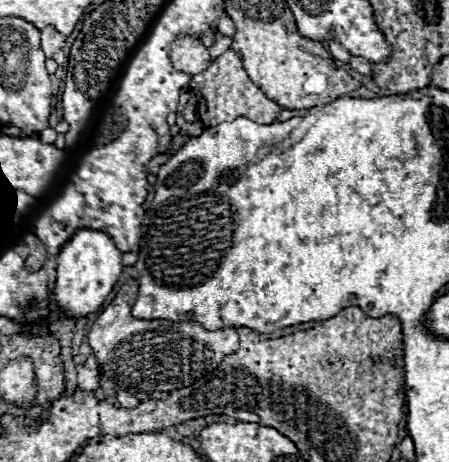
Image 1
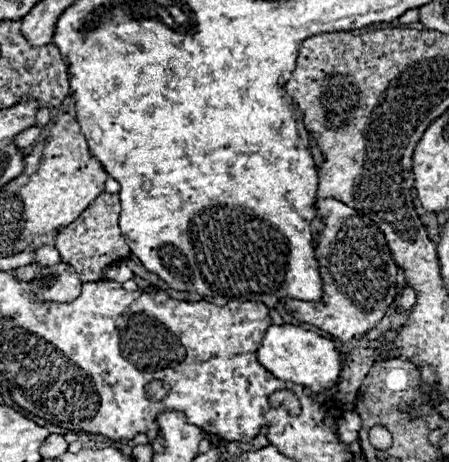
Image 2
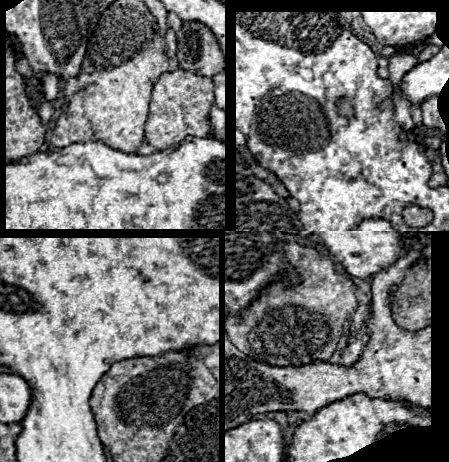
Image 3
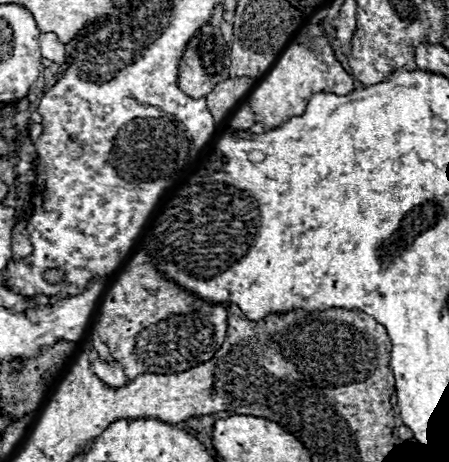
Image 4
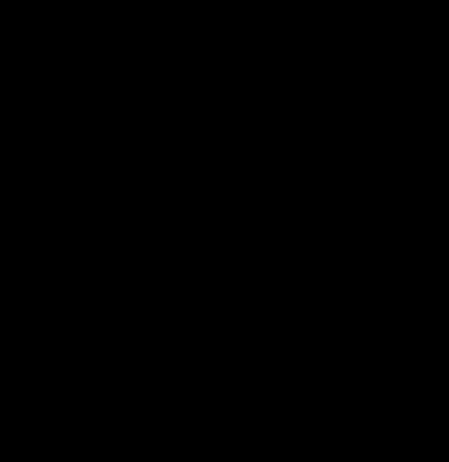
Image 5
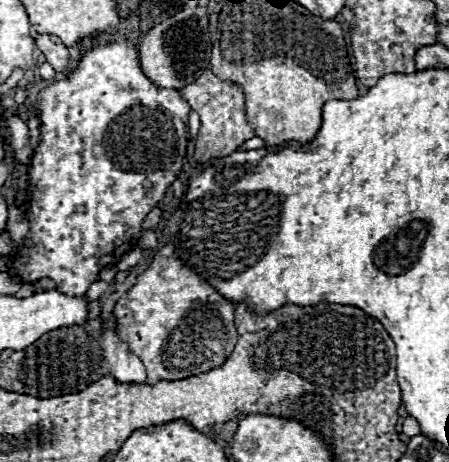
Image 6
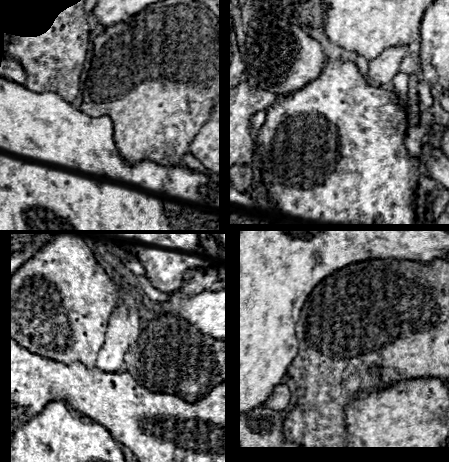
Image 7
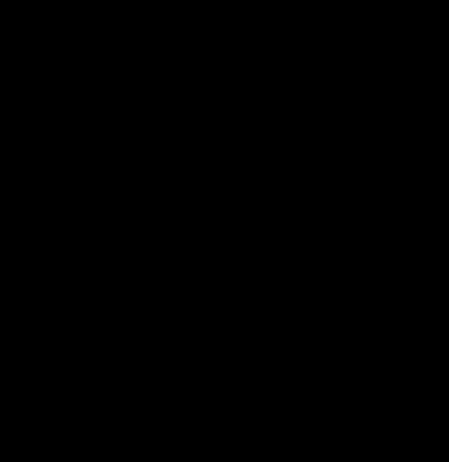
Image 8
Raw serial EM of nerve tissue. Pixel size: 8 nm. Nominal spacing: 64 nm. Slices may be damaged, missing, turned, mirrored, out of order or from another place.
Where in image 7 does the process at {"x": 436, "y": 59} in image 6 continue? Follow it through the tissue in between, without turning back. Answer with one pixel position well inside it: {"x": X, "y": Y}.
{"x": 9, "y": 71}

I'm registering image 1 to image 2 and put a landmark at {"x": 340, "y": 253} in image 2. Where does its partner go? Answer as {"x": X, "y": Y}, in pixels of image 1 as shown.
{"x": 178, "y": 336}

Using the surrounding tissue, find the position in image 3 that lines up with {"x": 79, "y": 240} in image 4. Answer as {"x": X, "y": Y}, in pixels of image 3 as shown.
{"x": 383, "y": 190}

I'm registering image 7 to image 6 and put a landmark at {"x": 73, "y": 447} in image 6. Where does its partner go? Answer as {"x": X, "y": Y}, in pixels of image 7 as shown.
{"x": 162, "y": 445}

